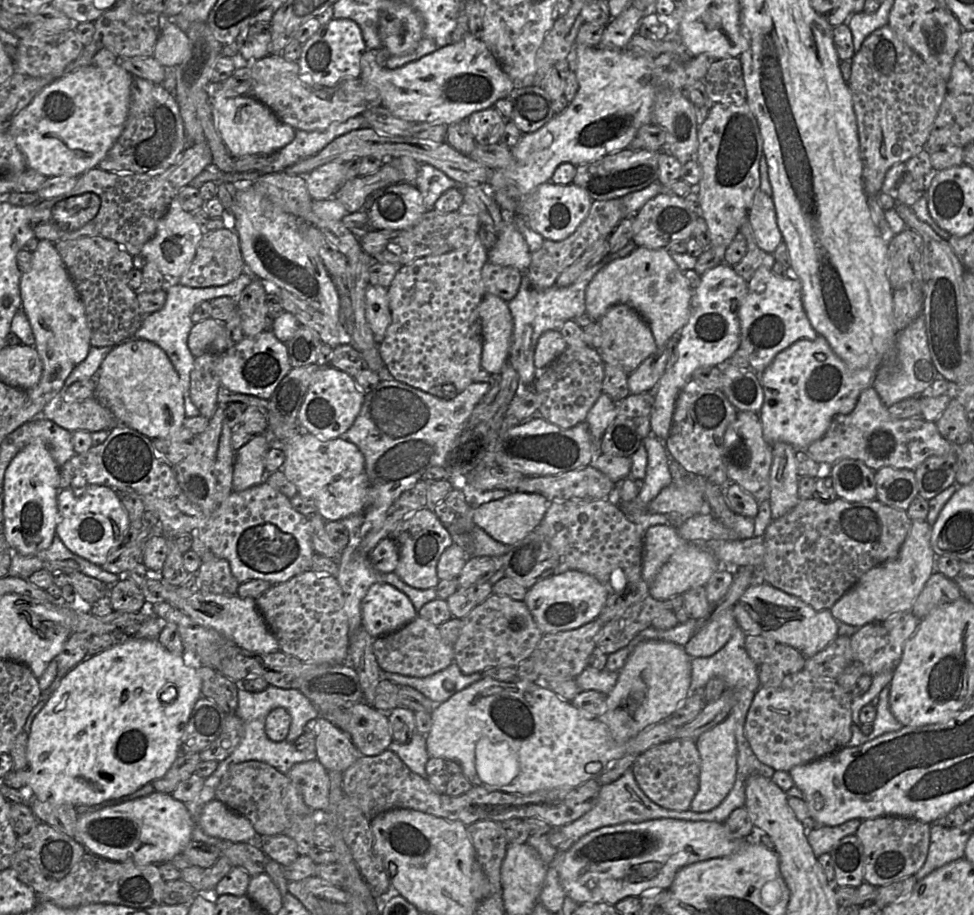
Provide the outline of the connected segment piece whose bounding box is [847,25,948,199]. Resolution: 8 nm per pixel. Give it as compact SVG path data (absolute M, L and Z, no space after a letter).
M884 25L867 36L852 57L851 76L847 85L857 122L864 189L867 199L868 196L878 197L890 167L905 163L924 149L938 110L948 92L946 81L908 47L889 25Z

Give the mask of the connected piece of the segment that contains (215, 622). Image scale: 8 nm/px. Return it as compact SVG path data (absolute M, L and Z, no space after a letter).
M147 570L146 576L146 580L161 581L164 588L164 602L168 602L186 614L195 624L216 630L237 647L257 653L272 653L280 649L277 638L265 622L255 599L250 597L240 598L236 594L222 595L203 591L193 593L182 586L176 587L168 584L162 579L161 572Z

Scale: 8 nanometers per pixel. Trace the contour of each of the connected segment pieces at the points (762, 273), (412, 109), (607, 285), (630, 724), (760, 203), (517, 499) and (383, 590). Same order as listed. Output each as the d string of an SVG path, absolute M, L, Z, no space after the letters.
M759 267L748 281L748 293L744 298L738 318L740 323L740 347L748 354L750 368L761 374L773 361L775 356L800 339L815 340L818 333L813 329L802 304L802 286L799 279L781 278L771 269Z
M469 31L462 41L438 48L418 60L392 70L380 67L375 61L372 50L365 51L361 57L359 77L378 90L381 97L381 106L394 116L415 124L450 125L467 120L472 113L493 107L497 100L507 98L515 88L514 82L501 69L485 43L481 39L473 37Z
M637 247L628 256L611 261L596 273L586 289L585 313L599 320L611 306L627 304L647 321L656 346L662 348L687 323L692 294L684 271L666 248Z
M647 640L639 643L632 654L627 659L624 667L619 671L618 680L612 689L612 691L607 695L606 699L606 709L598 717L598 720L606 725L608 730L611 732L612 736L617 742L625 742L628 739L637 735L641 730L649 725L657 724L668 719L680 706L680 704L685 700L685 698L690 694L690 684L691 684L691 661L692 658L685 652L684 646L678 645L673 642L660 641L660 640Z
M758 190L748 212L748 219L758 246L768 253L773 253L783 242L773 198Z
M511 491L502 499L492 500L475 508L473 521L495 540L514 545L540 525L551 503L539 493Z
M388 583L370 586L361 602L362 626L373 637L392 633L418 616L411 600Z

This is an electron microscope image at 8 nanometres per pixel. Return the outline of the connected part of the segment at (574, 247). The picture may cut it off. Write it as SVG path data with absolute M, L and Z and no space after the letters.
M621 199L592 201L587 217L573 234L561 241L545 240L540 249L531 253L530 265L525 275L532 287L545 290L554 286L562 272L573 265L596 242L608 239L624 218Z

